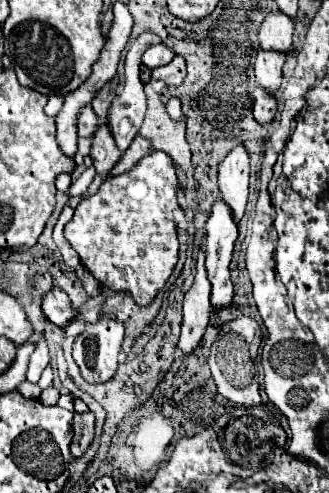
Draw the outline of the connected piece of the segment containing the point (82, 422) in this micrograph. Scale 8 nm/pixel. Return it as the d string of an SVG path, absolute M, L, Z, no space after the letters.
M76 412L74 420L72 420L72 428L74 428L72 456L82 458L94 440L94 414L92 412L86 412L86 414Z

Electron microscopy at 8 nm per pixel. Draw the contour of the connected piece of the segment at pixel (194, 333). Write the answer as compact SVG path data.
M200 252L198 256L196 270L198 270L196 280L184 296L184 322L182 322L180 342L178 342L178 350L182 354L192 354L196 350L196 346L200 344L208 328L210 312L212 312L212 306L208 304L210 284L204 272L204 252Z

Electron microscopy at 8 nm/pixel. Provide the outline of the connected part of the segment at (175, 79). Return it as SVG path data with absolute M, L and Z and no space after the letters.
M174 56L170 64L152 70L152 78L164 80L168 86L180 86L184 82L184 76L186 76L186 62L182 56Z

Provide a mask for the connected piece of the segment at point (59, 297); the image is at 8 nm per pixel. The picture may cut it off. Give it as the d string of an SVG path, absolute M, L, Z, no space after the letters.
M54 288L42 302L42 310L46 314L46 318L60 326L60 328L66 328L76 316L78 316L78 310L74 310L70 306L70 298L60 290L60 288Z

